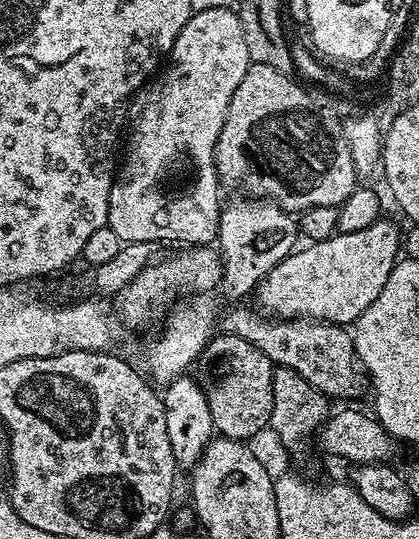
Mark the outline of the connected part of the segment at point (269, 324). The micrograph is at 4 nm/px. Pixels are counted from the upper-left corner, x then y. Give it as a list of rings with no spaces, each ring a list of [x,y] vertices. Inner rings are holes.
[[[243,306],[230,307],[230,312],[222,318],[221,324],[225,327],[222,329],[226,333],[251,342],[251,346],[263,350],[263,354],[267,354],[269,361],[276,367],[295,370],[295,374],[307,378],[307,382],[311,382],[315,390],[319,390],[334,401],[353,402],[356,396],[361,396],[364,392],[366,395],[367,376],[353,354],[353,338],[348,327],[304,318],[269,319],[258,314],[252,307],[251,309],[239,307]]]

